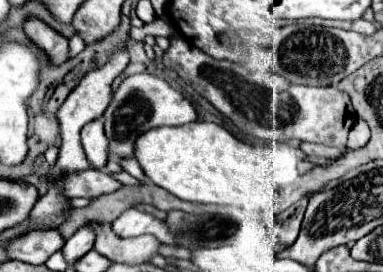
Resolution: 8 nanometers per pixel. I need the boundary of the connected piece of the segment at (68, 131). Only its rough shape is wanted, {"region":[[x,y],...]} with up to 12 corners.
{"region":[[125,46],[89,70],[57,112],[57,176],[87,170],[81,128],[111,100],[111,82],[129,64]]}

